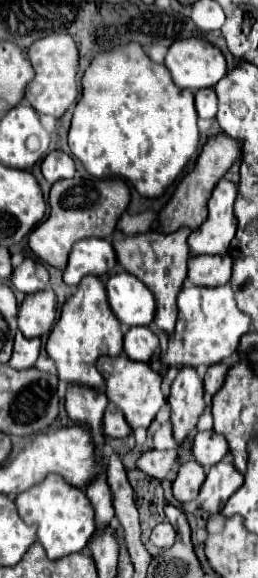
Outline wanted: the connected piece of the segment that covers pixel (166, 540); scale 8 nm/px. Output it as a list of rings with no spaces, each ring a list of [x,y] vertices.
[[[163,521],[163,523],[159,523],[159,525],[151,531],[149,541],[151,541],[155,547],[159,547],[159,549],[169,549],[169,547],[175,543],[175,529],[171,527],[171,523]]]

